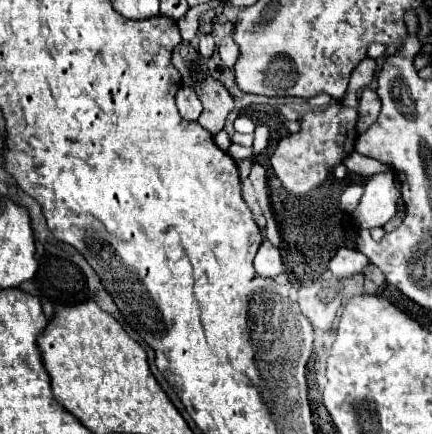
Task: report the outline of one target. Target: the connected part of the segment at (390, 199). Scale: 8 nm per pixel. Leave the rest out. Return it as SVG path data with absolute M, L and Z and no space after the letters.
M393 171L369 175L363 185L363 197L353 211L359 229L383 227L397 213L397 199L401 197L401 183Z

